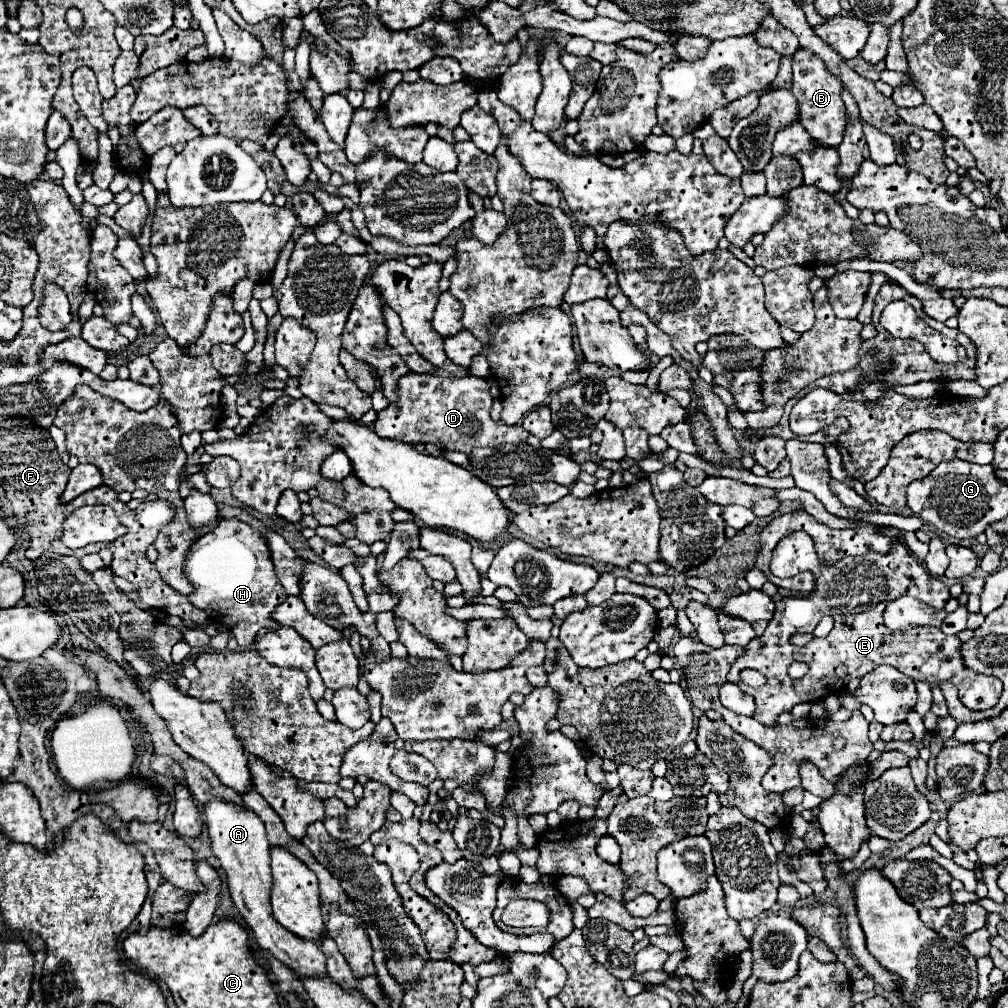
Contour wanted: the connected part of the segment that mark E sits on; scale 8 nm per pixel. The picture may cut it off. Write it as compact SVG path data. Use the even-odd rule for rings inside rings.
M896 542L888 554L848 556L836 562L836 566L828 566L828 570L820 568L816 572L816 590L810 592L810 596L788 596L776 604L766 632L748 642L746 654L732 664L728 682L736 682L742 692L754 696L754 718L766 726L774 726L782 712L790 712L800 702L820 702L830 694L840 694L850 680L862 678L880 664L894 666L912 680L922 680L930 686L954 682L962 702L968 702L964 706L970 706L970 710L986 710L996 706L1002 692L1000 680L994 676L976 674L964 666L960 654L962 642L958 636L948 636L934 626L916 626L910 630L890 630L884 626L884 606L904 594L934 608L944 608L950 598L948 586L940 578L928 574L902 542ZM826 614L834 618L834 628L826 638L812 638L806 646L794 646L790 642L794 634L812 634L820 618ZM796 660L810 666L808 676L800 680L792 680L788 676L788 666ZM742 668L758 670L766 676L766 684L752 688L738 682Z

